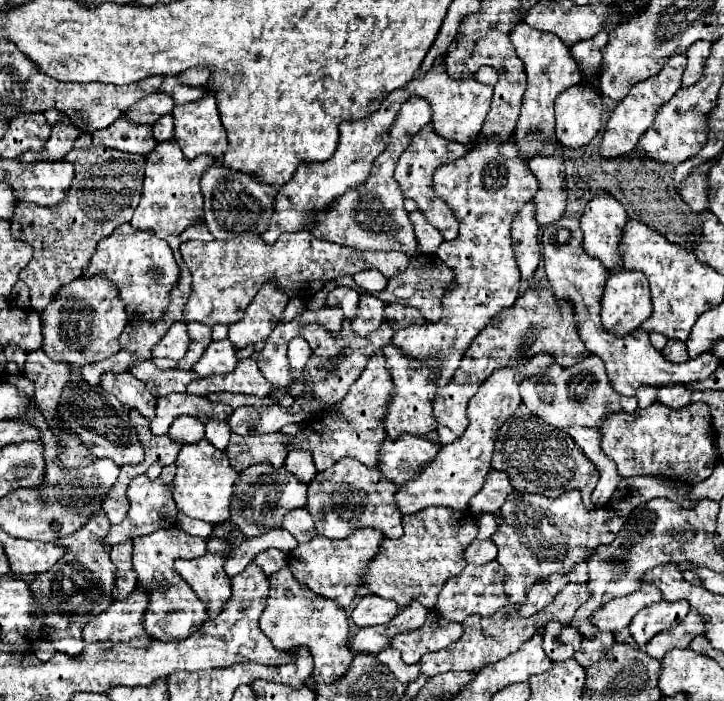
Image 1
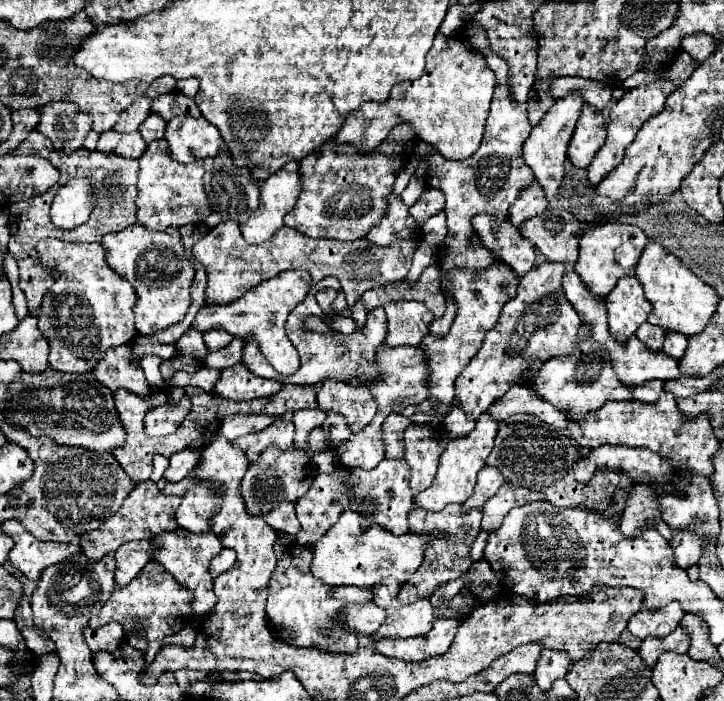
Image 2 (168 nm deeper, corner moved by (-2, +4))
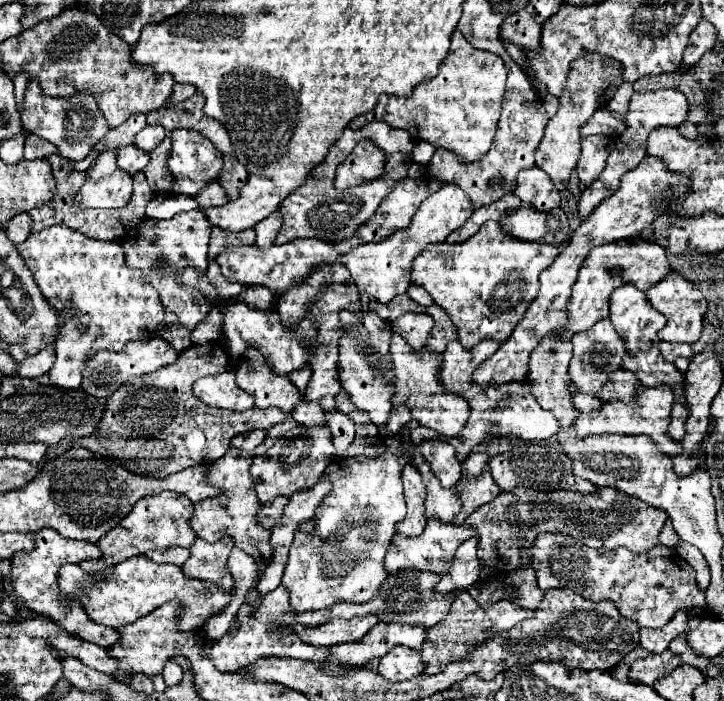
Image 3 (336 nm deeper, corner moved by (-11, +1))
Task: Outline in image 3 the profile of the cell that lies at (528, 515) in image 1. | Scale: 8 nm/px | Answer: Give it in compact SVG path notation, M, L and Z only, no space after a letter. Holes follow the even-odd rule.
M539 534L531 548L531 566L537 566L539 588L571 588L591 602L611 600L621 616L631 618L641 628L661 628L677 610L707 608L705 594L697 588L695 570L667 546L657 546L647 554L633 554L627 548L587 548L583 544L561 546L559 534Z

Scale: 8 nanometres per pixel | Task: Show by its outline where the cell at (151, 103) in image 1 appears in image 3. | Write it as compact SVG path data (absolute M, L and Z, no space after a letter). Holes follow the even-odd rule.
M135 114L125 124L117 126L117 128L111 128L107 132L107 136L103 136L103 140L99 140L99 148L101 150L113 150L113 148L121 148L121 146L133 144L135 134L139 130L143 130L143 126L145 126L145 114Z

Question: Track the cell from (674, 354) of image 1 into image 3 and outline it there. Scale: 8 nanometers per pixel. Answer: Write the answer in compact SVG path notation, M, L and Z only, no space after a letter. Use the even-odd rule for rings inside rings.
M661 342L659 344L659 352L663 356L663 360L667 362L675 362L677 358L691 358L691 344L671 344L671 342Z

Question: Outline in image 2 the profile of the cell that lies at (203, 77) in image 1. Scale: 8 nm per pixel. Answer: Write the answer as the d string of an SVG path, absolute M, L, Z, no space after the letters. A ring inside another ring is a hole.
M188 77L188 79L178 79L176 89L188 97L194 97L198 91L198 77Z

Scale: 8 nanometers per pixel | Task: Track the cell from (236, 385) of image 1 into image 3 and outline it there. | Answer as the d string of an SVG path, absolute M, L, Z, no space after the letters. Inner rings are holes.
M247 348L247 352L243 352L235 376L237 386L253 394L259 408L275 406L291 414L301 400L301 392L295 384L291 384L287 376L275 376L275 372L267 368L267 360L263 360L255 348Z

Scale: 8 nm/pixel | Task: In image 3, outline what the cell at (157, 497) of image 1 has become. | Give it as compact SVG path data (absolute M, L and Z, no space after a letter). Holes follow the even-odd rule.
M163 490L159 494L137 500L135 506L131 508L131 512L111 532L107 532L107 536L103 536L103 540L99 540L99 548L101 548L103 556L99 560L81 562L79 568L91 576L97 576L105 568L111 568L111 566L115 566L127 558L139 556L139 554L147 554L151 550L169 550L173 546L191 548L191 544L197 538L193 528L189 526L191 516L193 516L191 500L187 500L187 496L171 492L171 490Z

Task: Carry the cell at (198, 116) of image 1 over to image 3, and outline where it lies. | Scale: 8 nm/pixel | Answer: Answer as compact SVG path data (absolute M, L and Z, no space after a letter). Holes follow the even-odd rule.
M175 130L171 132L171 140L173 140L173 152L171 152L171 158L167 160L167 168L173 178L175 194L197 196L209 182L219 180L219 174L223 170L223 156L209 140L205 140L205 136L201 136L199 132Z

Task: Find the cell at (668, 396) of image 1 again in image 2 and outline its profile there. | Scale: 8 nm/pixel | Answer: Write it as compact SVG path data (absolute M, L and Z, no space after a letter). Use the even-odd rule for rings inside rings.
M660 379L648 381L648 383L632 389L632 393L634 393L636 401L644 401L644 403L658 401L658 397L664 393L664 381L660 381Z

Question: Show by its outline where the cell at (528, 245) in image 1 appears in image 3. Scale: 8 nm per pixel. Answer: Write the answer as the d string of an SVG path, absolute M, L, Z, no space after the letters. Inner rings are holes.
M537 166L519 172L517 184L515 184L515 194L521 198L523 204L531 204L541 212L557 208L559 198L561 198L559 190L553 186L551 178Z

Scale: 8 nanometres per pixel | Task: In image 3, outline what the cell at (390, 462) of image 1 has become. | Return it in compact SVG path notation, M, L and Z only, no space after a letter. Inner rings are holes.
M423 442L421 454L429 462L433 474L443 488L453 488L461 476L461 464L455 458L455 450L449 442Z

